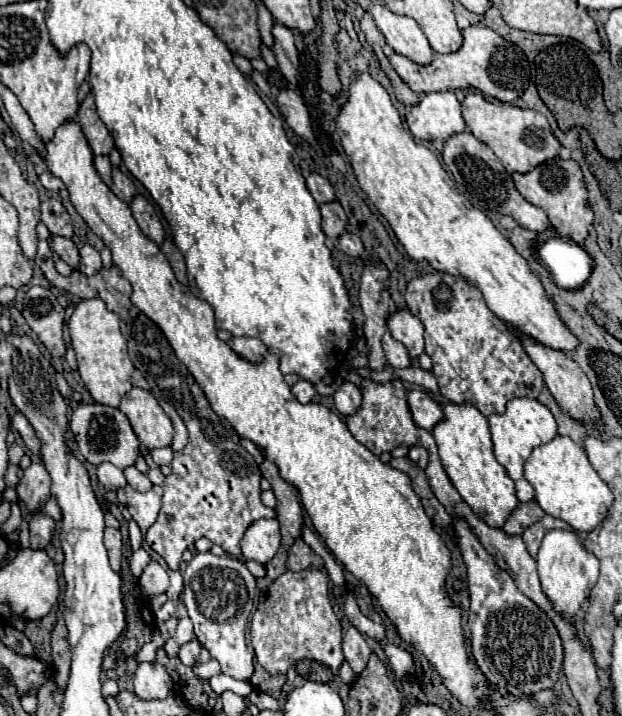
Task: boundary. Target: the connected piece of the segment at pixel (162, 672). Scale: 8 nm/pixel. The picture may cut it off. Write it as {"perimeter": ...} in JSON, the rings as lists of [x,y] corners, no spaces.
{"perimeter":[[[139,662],[133,684],[135,684],[135,694],[139,698],[149,698],[149,700],[167,698],[173,688],[173,680],[167,674],[165,666],[157,662]]]}

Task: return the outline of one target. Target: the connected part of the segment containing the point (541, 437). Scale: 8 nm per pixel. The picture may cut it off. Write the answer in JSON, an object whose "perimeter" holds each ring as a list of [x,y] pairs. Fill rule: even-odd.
{"perimeter":[[[511,398],[507,402],[507,410],[503,414],[491,414],[489,416],[491,436],[495,444],[495,458],[497,462],[507,470],[509,478],[515,482],[517,498],[521,502],[529,502],[535,498],[535,492],[531,484],[523,478],[523,464],[529,458],[531,450],[539,444],[545,444],[557,436],[557,422],[547,406],[537,402],[535,398]]]}

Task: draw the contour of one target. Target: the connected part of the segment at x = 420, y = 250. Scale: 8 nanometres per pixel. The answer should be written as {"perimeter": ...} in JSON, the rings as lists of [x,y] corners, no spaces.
{"perimeter":[[[355,72],[355,80],[353,84],[349,84],[347,90],[347,102],[337,112],[335,130],[341,138],[343,150],[351,162],[361,190],[389,222],[397,240],[403,244],[411,258],[427,260],[435,270],[463,278],[469,286],[477,288],[483,294],[489,310],[499,320],[511,324],[517,330],[525,330],[525,334],[537,338],[537,342],[545,342],[545,346],[553,346],[565,352],[577,346],[577,338],[561,322],[557,310],[553,308],[541,286],[541,280],[529,270],[525,258],[517,254],[513,244],[493,226],[493,222],[481,210],[473,208],[471,202],[455,190],[455,184],[443,170],[439,158],[429,148],[419,146],[413,140],[411,132],[403,128],[401,116],[395,110],[389,92],[371,74]]]}

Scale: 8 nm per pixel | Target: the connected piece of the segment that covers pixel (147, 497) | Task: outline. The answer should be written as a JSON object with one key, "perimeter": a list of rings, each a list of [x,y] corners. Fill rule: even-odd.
{"perimeter":[[[127,484],[125,488],[117,490],[119,502],[129,510],[133,520],[139,522],[143,536],[147,528],[157,520],[157,514],[161,510],[161,496],[163,496],[161,486],[151,486],[147,492],[137,492]]]}

